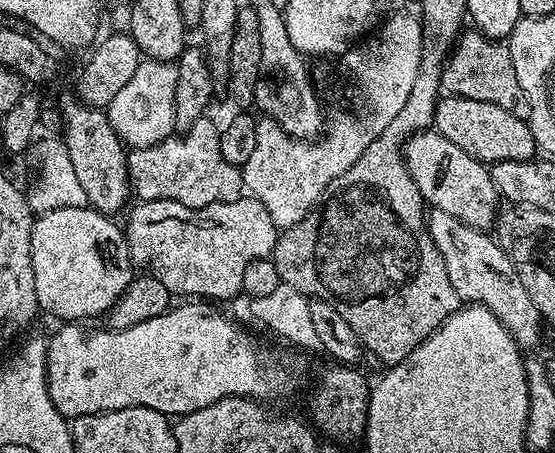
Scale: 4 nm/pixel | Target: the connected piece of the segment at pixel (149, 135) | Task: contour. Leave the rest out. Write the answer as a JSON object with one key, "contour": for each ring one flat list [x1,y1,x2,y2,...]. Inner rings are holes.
{"contour":[[145,58,134,69,134,77,114,96,106,109,110,125,120,142,132,149,153,147,176,131,174,125,174,85,178,85,175,62,160,63]]}

